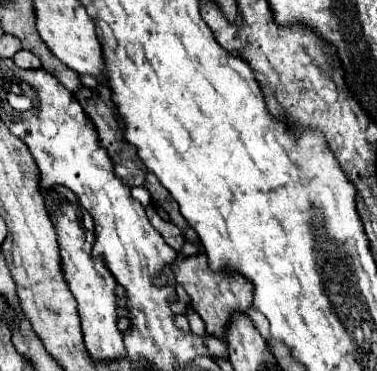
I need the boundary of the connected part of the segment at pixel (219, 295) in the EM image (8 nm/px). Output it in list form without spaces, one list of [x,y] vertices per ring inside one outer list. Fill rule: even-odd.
[[[205,253],[191,255],[191,257],[177,255],[177,261],[171,263],[171,273],[173,273],[175,283],[181,285],[191,297],[191,305],[195,313],[199,313],[201,319],[205,321],[207,333],[213,333],[219,339],[223,339],[225,335],[225,327],[231,319],[231,313],[247,311],[247,307],[253,303],[253,285],[245,277],[239,277],[237,273],[211,271]]]

